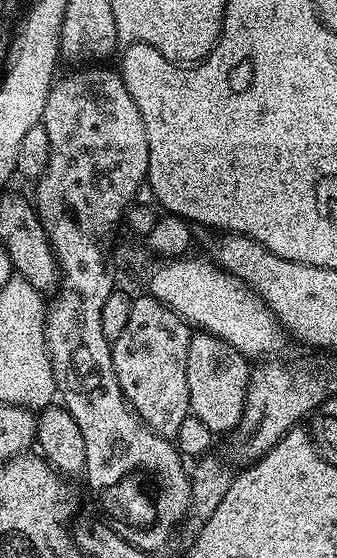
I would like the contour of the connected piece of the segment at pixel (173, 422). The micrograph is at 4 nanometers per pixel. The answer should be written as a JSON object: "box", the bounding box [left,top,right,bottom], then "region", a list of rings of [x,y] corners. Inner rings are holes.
{"box":[111,294,190,437],"region":[[[138,294],[130,305],[130,322],[122,337],[111,340],[114,373],[126,401],[136,416],[154,433],[175,437],[189,415],[190,393],[186,389],[186,349],[189,324],[153,295]]]}

